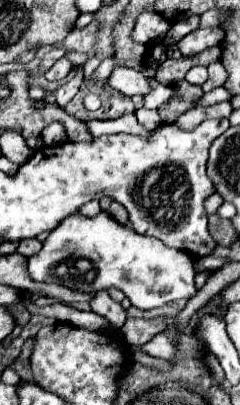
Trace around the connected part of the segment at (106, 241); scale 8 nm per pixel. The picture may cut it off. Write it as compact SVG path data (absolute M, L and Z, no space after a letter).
M75 212L67 216L63 222L59 222L59 226L49 232L47 240L43 242L41 252L29 258L29 274L37 282L57 282L61 286L67 286L79 292L95 294L99 290L119 288L131 300L131 304L141 310L157 308L157 306L163 306L179 298L189 300L197 294L197 288L193 282L195 268L193 268L193 260L189 258L189 254L185 254L183 250L169 248L151 236L139 234L131 230L131 226L123 226L121 222L115 222L115 218L111 218L111 214L107 212L99 212L93 218L83 216L81 212Z

